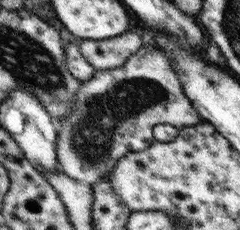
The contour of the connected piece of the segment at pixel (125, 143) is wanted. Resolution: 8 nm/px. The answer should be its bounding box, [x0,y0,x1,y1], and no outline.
[56,44,202,186]

